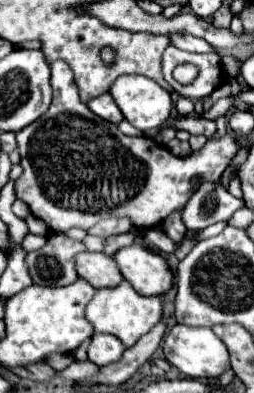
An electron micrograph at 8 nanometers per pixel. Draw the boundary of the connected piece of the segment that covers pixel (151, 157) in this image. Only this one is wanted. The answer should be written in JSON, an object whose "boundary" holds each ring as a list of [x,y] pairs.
{"boundary":[[[60,59],[52,63],[52,89],[54,99],[48,113],[44,113],[40,121],[34,121],[32,125],[16,133],[18,151],[22,155],[20,165],[24,167],[22,177],[16,179],[16,195],[18,199],[26,201],[32,213],[56,233],[64,233],[72,227],[90,229],[92,225],[108,217],[128,217],[138,229],[158,227],[170,213],[184,209],[192,193],[202,183],[218,183],[228,161],[238,151],[238,141],[230,133],[218,139],[210,139],[204,149],[194,151],[188,157],[176,157],[164,145],[158,145],[148,137],[128,137],[120,133],[118,125],[96,117],[88,109],[88,105],[80,101],[78,87],[74,83],[74,73],[68,63]]]}

